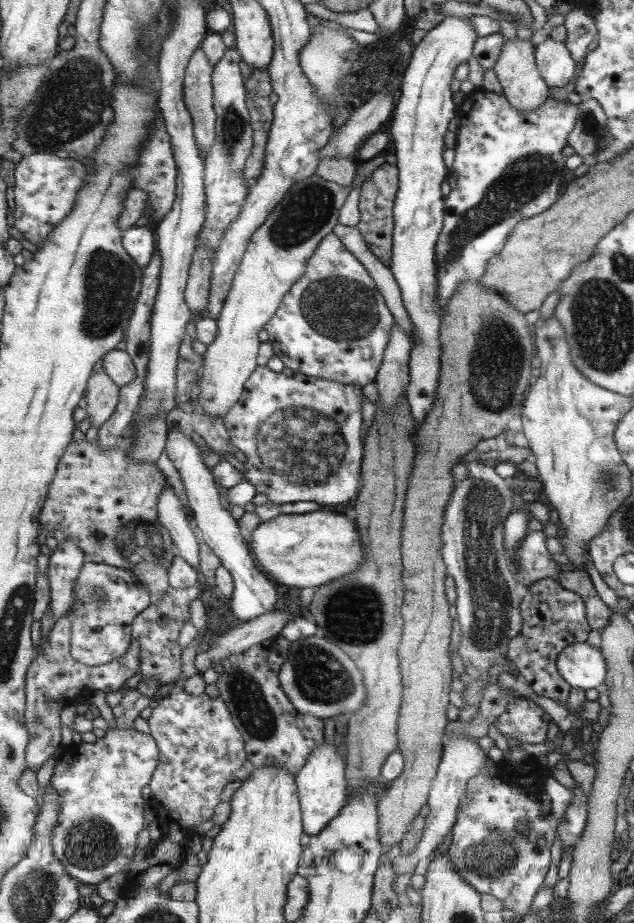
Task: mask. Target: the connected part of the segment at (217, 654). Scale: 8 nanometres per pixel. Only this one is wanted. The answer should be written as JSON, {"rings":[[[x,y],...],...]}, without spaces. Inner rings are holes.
{"rings":[[[271,611],[260,614],[255,619],[241,623],[233,628],[227,636],[223,636],[217,644],[202,649],[202,653],[196,655],[195,666],[200,675],[207,672],[209,664],[221,666],[222,662],[229,658],[230,654],[237,654],[249,649],[251,645],[258,645],[266,640],[271,640],[279,635],[289,618],[295,615],[283,611]]]}

